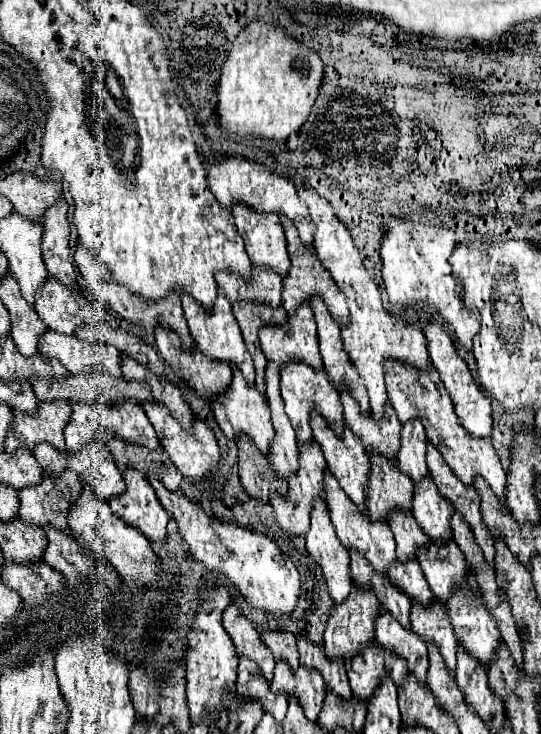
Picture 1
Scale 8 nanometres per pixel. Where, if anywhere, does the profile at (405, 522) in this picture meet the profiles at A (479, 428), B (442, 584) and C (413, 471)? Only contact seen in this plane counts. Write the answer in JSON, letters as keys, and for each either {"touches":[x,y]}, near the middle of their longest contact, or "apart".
{"A":"apart","B":{"touches":[420,548]},"C":"apart"}

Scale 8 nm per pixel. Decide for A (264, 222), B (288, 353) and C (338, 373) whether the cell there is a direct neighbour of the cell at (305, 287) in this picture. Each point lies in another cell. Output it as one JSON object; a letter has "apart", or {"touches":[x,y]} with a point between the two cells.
{"A":{"touches":[286,245]},"B":{"touches":[297,309]},"C":{"touches":[325,307]}}

